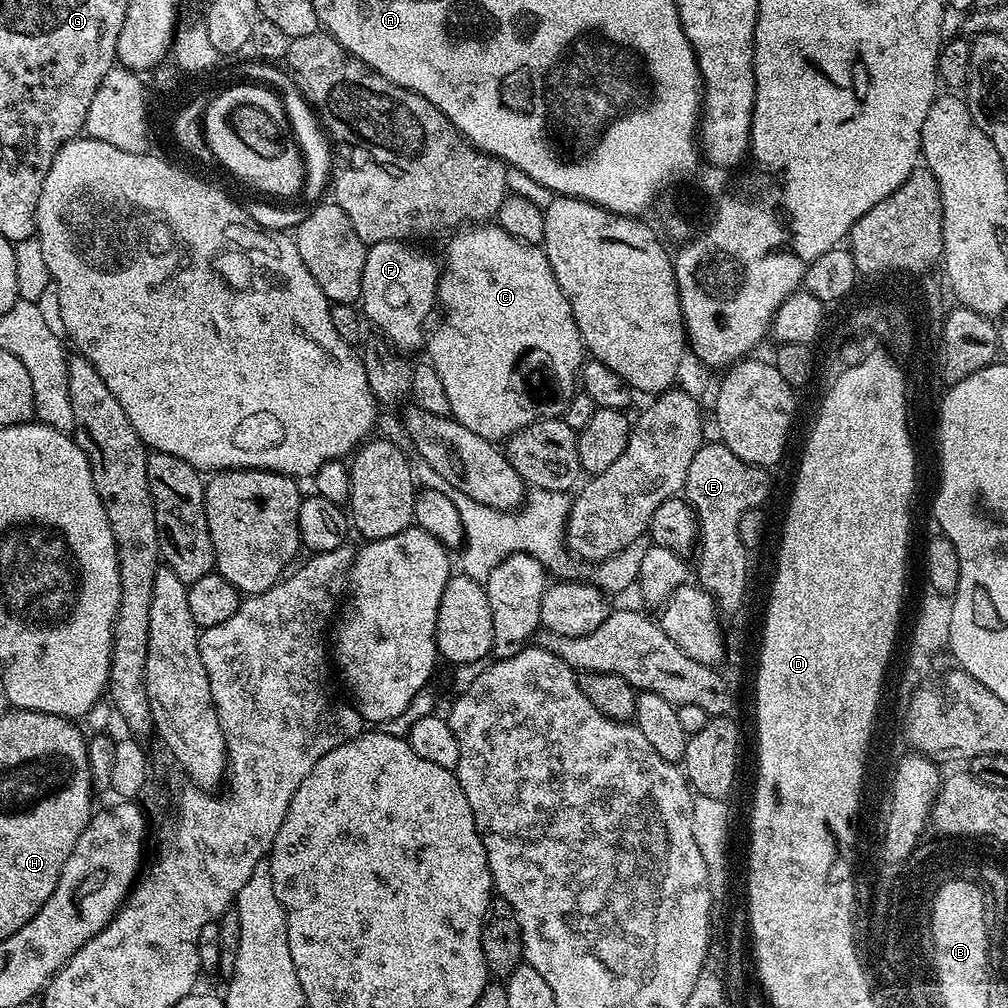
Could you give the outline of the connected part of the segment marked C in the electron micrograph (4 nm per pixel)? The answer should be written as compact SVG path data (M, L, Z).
M492 222L485 223L483 226L461 227L453 236L456 237L449 242L448 249L444 252L440 284L436 287L439 307L441 309L444 307L448 311L448 317L433 332L431 329L426 340L427 359L434 366L434 370L438 370L438 378L442 378L442 387L446 389L446 398L450 398L452 419L457 420L459 424L466 426L466 430L470 430L482 438L493 442L504 442L526 426L530 426L535 420L563 417L566 406L578 391L578 377L581 368L586 363L584 339L580 337L568 296L562 290L562 286L558 286L558 278L554 278L554 270L550 266L548 255L544 253L543 247L527 244L525 240L514 238L506 230Z

